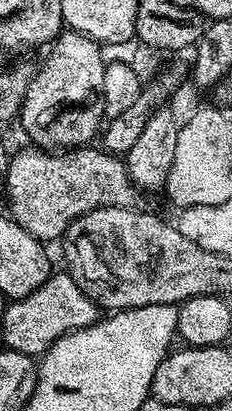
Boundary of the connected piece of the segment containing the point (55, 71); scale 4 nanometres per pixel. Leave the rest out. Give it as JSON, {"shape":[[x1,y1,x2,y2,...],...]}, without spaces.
{"shape":[[66,28,54,39,49,50,46,63,37,67,26,99,22,101,20,124,26,129,31,143,43,150,58,152,63,148,85,147,93,143,90,141,94,133,96,138,104,118,102,93,106,62,98,51,101,50,99,43]]}

